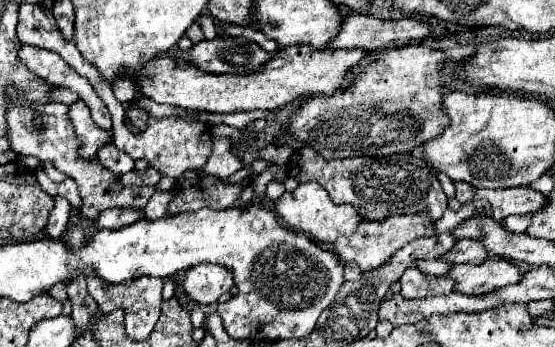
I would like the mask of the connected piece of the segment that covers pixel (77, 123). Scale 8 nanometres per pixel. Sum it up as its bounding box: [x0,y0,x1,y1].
[69,102,113,158]

